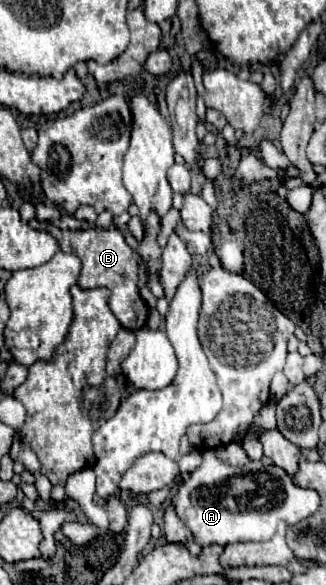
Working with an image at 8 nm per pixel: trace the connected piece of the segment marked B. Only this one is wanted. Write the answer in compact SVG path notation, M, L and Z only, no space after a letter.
M49 222L49 233L58 240L60 249L66 253L74 253L82 259L82 273L78 285L82 289L96 289L106 287L114 295L110 297L110 309L122 327L136 331L142 329L148 321L148 307L140 295L138 287L138 259L136 251L128 247L124 235L116 229L86 229L86 231L61 230Z

